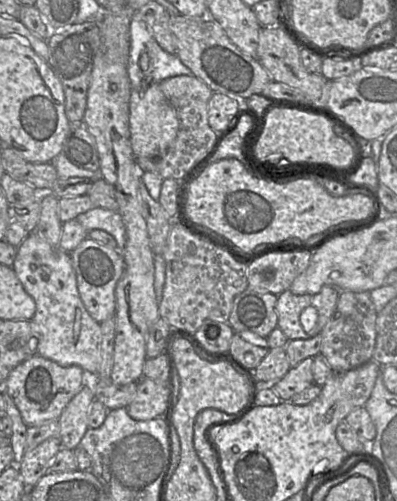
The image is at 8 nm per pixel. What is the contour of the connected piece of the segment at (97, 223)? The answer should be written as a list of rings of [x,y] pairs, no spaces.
[[[93,207],[79,214],[76,219],[86,231],[99,229],[109,233],[114,237],[119,251],[124,249],[126,228],[118,211]]]

